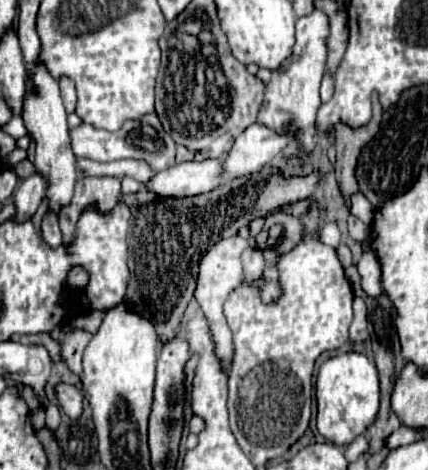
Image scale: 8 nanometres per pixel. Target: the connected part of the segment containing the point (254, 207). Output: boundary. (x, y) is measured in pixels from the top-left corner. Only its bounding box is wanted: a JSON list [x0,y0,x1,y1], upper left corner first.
[122,167,318,343]

